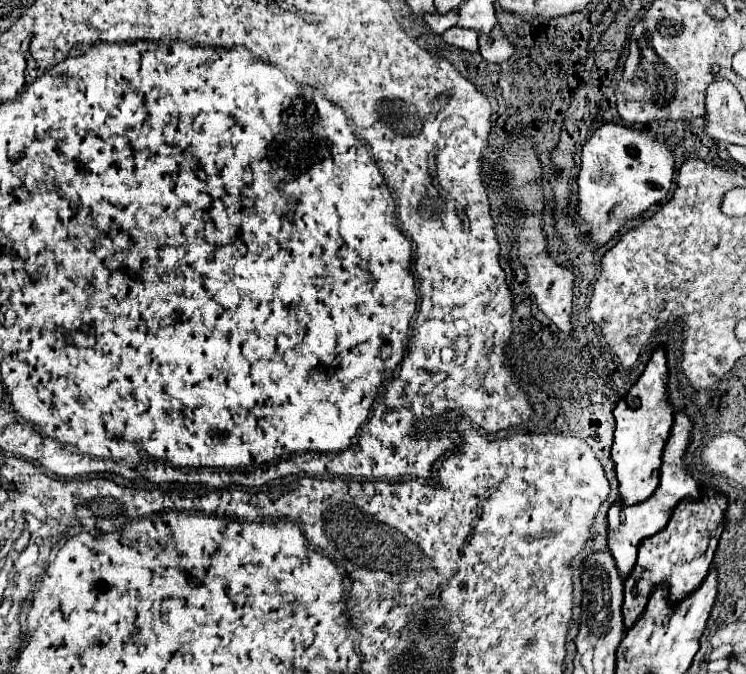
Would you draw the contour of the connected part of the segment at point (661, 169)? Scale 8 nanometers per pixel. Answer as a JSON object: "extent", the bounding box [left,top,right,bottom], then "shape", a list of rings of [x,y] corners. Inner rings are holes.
{"extent":[579,123,675,245],"shape":[[[605,123],[599,127],[593,137],[587,141],[583,147],[581,155],[581,171],[579,171],[579,217],[589,225],[587,235],[595,245],[605,245],[621,227],[623,221],[641,215],[647,211],[651,205],[663,201],[671,189],[675,175],[675,153],[673,145],[667,141],[659,139],[651,131],[639,131],[639,129],[629,129],[619,123]]]}

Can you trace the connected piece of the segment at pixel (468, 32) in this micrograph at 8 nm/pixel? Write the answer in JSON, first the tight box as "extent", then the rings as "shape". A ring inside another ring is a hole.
{"extent":[441,27,479,53],"shape":[[[453,27],[453,29],[447,29],[441,37],[443,37],[443,41],[447,45],[453,45],[457,49],[463,49],[463,51],[469,51],[469,53],[477,53],[479,51],[479,43],[477,43],[479,35],[473,29]]]}

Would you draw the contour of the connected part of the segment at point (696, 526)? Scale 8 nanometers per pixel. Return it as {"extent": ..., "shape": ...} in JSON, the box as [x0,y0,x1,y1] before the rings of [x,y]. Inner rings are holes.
{"extent":[623,487,729,629],"shape":[[[707,487],[707,493],[703,493],[697,501],[681,501],[677,509],[673,511],[669,523],[659,533],[647,537],[639,545],[639,557],[625,579],[625,603],[623,603],[623,617],[625,627],[629,629],[637,617],[643,613],[649,595],[653,589],[661,583],[669,587],[669,599],[681,601],[691,591],[701,585],[703,577],[711,569],[713,553],[717,549],[719,537],[725,527],[725,511],[729,507],[729,501],[723,493]]]}

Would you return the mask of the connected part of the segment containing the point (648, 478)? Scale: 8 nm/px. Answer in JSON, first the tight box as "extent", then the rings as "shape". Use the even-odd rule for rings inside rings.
{"extent":[611,347,673,505],"shape":[[[659,347],[643,375],[637,379],[637,383],[629,389],[629,393],[617,403],[613,415],[617,421],[615,427],[615,443],[611,449],[611,457],[615,461],[615,473],[619,479],[619,499],[625,505],[635,505],[645,501],[659,485],[659,467],[661,467],[661,453],[665,447],[665,441],[669,439],[669,429],[673,425],[673,405],[669,403],[669,391],[667,391],[667,355],[665,349]]]}

